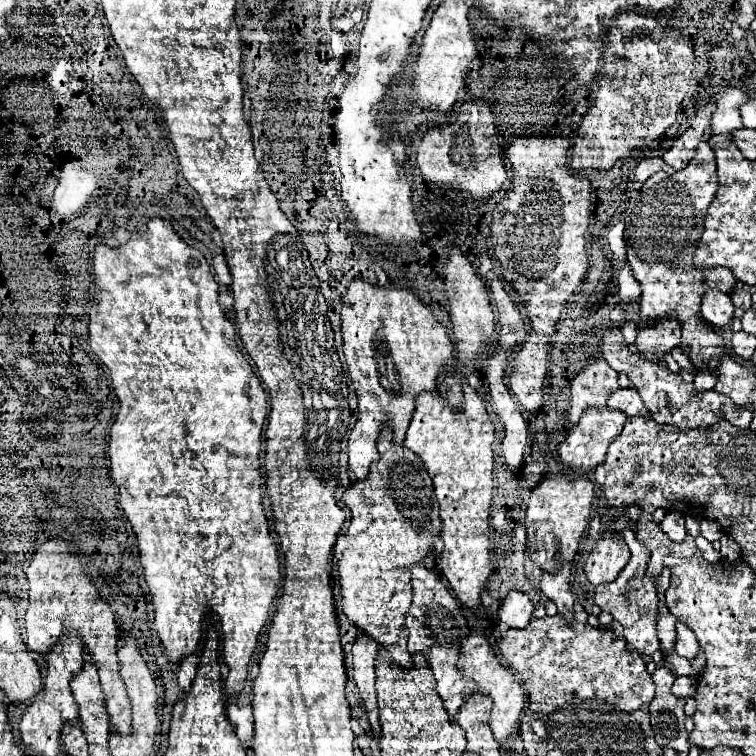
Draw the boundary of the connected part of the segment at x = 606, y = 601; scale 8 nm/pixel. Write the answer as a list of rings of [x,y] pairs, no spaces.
[[[626,527],[626,531],[622,531],[622,537],[630,549],[630,561],[628,565],[622,569],[622,573],[612,581],[612,583],[604,583],[602,587],[596,587],[596,595],[594,595],[594,603],[610,613],[614,617],[614,621],[618,621],[624,627],[624,639],[628,643],[630,649],[638,651],[640,655],[654,655],[660,649],[660,639],[656,635],[656,625],[658,625],[658,597],[656,597],[656,589],[652,585],[652,579],[646,577],[646,563],[650,559],[650,551],[646,551],[646,547],[642,547],[642,543],[638,543],[638,539],[632,533],[632,527]]]

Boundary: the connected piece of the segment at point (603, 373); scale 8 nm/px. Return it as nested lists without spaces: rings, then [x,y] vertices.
[[[604,359],[590,363],[586,371],[578,371],[574,383],[570,383],[570,415],[566,415],[566,429],[570,431],[578,423],[586,407],[604,407],[608,395],[616,389],[620,389],[618,373]]]

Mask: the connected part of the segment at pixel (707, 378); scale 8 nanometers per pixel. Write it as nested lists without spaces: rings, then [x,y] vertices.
[[[698,371],[696,379],[694,379],[694,385],[696,385],[696,391],[698,393],[704,393],[704,391],[712,389],[714,383],[716,381],[714,381],[714,373],[712,371]]]

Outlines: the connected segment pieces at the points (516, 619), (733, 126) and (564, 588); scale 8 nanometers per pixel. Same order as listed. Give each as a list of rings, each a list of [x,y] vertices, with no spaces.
[[[510,591],[498,609],[498,617],[516,629],[524,629],[530,623],[532,613],[534,613],[534,603],[528,599],[528,595],[520,591]]]
[[[730,89],[726,92],[726,95],[716,103],[716,111],[712,113],[712,135],[734,133],[744,127],[740,107],[746,99],[746,93],[742,93],[740,89]]]
[[[571,562],[562,563],[560,571],[556,575],[542,575],[540,577],[540,589],[544,591],[544,595],[556,603],[558,607],[558,613],[568,621],[572,623],[574,621],[574,599],[572,599],[572,593],[570,588],[570,577],[571,577]]]

